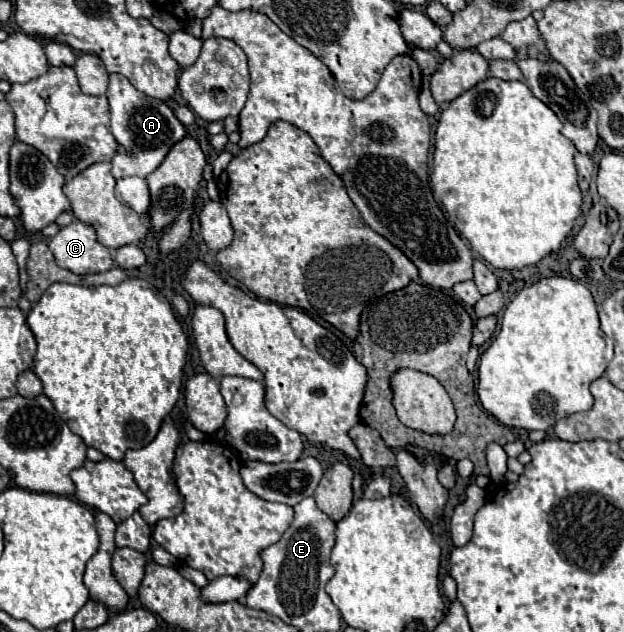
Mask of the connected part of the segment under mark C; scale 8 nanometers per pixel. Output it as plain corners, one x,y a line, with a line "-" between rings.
78,219
62,227
48,241
48,247
60,267
78,275
102,273
114,267
110,249
96,239
96,231
90,225

